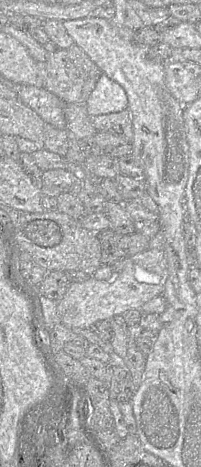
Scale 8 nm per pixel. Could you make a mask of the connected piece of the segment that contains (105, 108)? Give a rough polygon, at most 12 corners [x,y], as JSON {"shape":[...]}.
{"shape":[[102,73],[85,103],[89,116],[128,108],[124,88]]}

